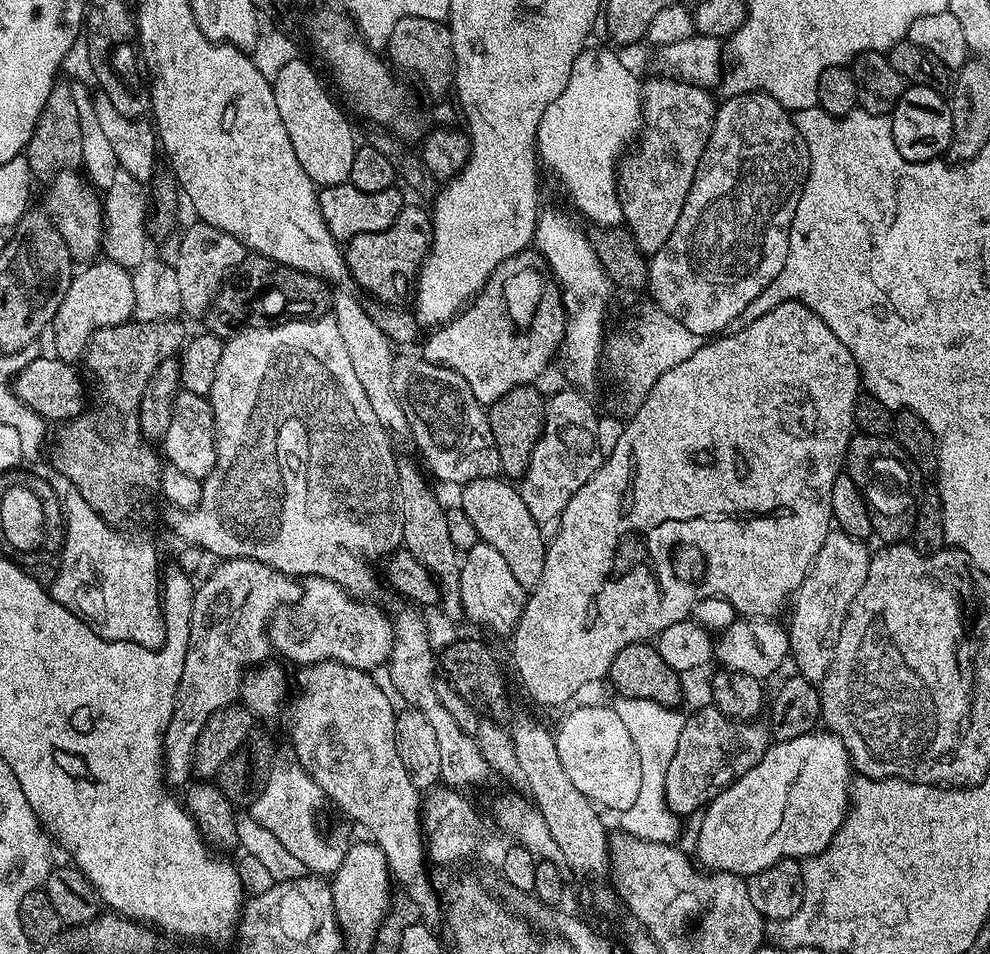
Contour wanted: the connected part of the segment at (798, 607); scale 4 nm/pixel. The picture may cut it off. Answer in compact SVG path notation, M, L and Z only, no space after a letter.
M829 531L826 542L822 542L822 550L818 550L818 554L814 558L814 562L812 563L812 569L808 571L808 577L800 583L800 588L794 594L794 601L796 600L796 602L793 604L793 606L791 603L790 606L790 612L792 608L792 625L788 624L786 628L789 638L789 646L791 648L790 660L791 663L796 663L795 671L799 673L799 675L805 676L807 680L813 682L819 682L823 680L824 675L826 675L830 670L830 662L834 662L834 650L838 650L838 638L842 634L842 626L846 622L846 614L850 610L850 606L854 602L854 598L858 598L858 590L862 590L862 582L866 582L866 574L868 573L868 567L870 566L870 562L872 561L870 551L868 552L868 546L869 545L865 543L865 541L856 540L853 538L853 536L847 536L847 534L842 531Z

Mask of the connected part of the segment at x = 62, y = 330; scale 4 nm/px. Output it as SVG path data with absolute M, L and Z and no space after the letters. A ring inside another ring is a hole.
M109 260L95 261L85 268L73 275L50 328L54 332L55 355L69 362L81 359L87 351L89 338L97 330L125 324L133 317L134 286L131 271Z

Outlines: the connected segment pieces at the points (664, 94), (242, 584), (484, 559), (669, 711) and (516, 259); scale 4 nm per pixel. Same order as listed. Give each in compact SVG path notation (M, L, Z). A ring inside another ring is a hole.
M660 74L657 80L643 85L642 127L634 147L619 161L616 197L623 223L645 254L662 250L662 246L670 242L674 226L678 226L682 206L686 206L698 162L706 150L716 121L718 100L712 94L707 88L687 84L685 80L668 74Z
M224 560L204 581L198 584L193 594L194 608L191 623L186 627L186 662L182 666L182 678L178 682L178 694L170 726L164 734L163 771L169 785L187 785L193 779L194 750L206 718L214 710L222 710L233 703L240 695L240 685L244 682L244 673L257 664L265 663L270 653L270 625L272 617L285 606L295 605L302 595L302 588L293 577L274 570L262 562L253 560Z
M481 542L463 553L460 561L460 597L467 619L507 637L518 626L524 613L526 589L518 578L514 578L514 574L510 574L506 558L502 558L494 546Z
M617 695L611 701L611 708L618 714L619 720L626 725L626 731L634 746L638 749L638 759L642 765L642 786L638 790L638 798L630 810L619 817L620 824L629 836L637 836L643 840L659 844L676 844L680 836L681 817L668 809L664 793L664 775L666 766L670 766L670 758L674 758L674 750L678 750L678 734L682 730L686 716L680 713L679 707L667 708L658 702L650 702L646 698L626 698Z
M525 250L506 258L502 266L490 274L484 289L446 324L441 324L428 336L422 355L431 364L441 364L466 378L474 398L490 406L502 394L523 384L532 384L548 368L552 355L561 351L564 342L566 313L562 293L548 270L544 257L535 250Z

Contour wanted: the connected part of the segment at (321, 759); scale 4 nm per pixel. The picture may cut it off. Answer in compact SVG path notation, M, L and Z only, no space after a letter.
M338 661L306 664L297 672L300 673L294 676L294 682L300 686L300 697L292 708L292 748L296 751L293 752L295 759L312 775L321 793L331 803L333 800L350 819L357 820L372 835L369 837L379 843L381 850L388 855L388 867L393 873L412 876L408 880L408 892L425 916L421 917L428 922L439 921L442 904L436 901L432 884L424 873L426 843L421 825L422 792L412 781L396 745L398 712L392 709L393 697L388 697L376 685L375 675L362 669L352 669Z

